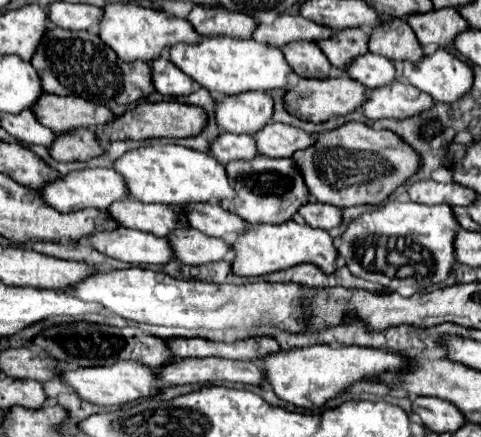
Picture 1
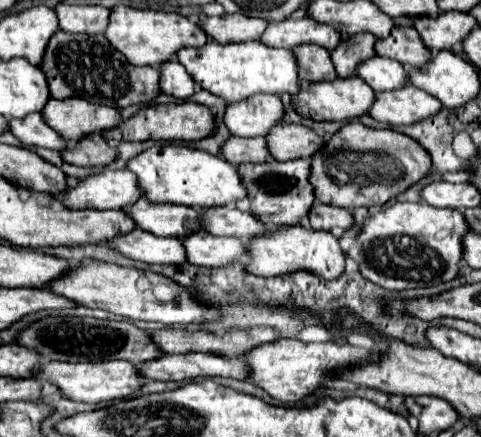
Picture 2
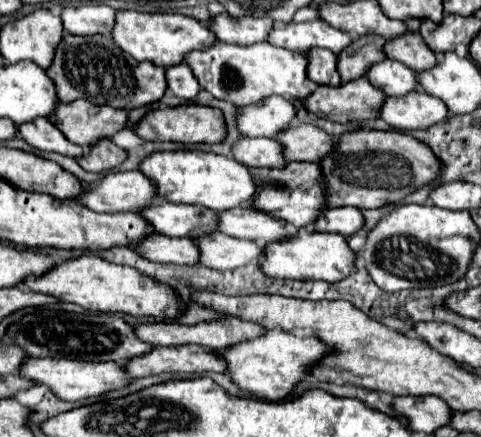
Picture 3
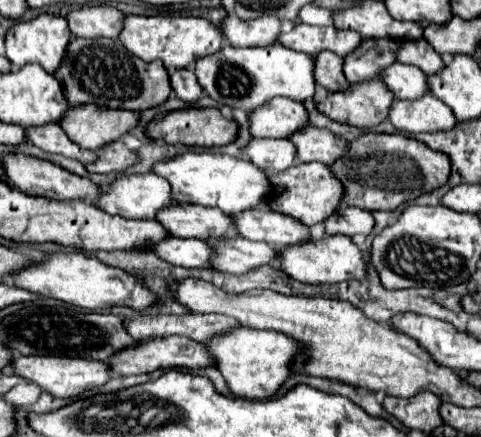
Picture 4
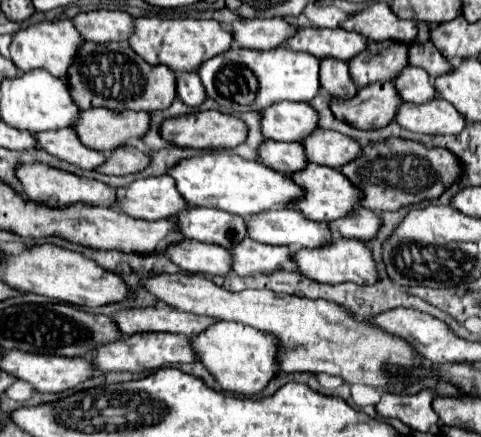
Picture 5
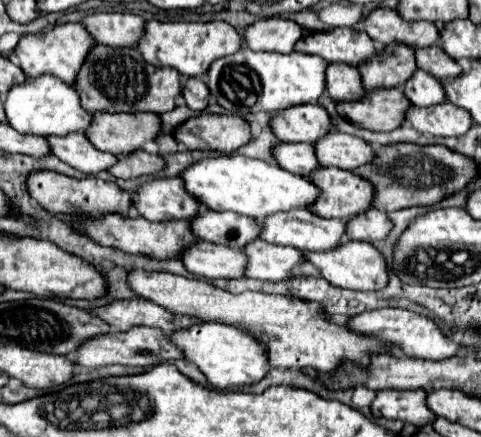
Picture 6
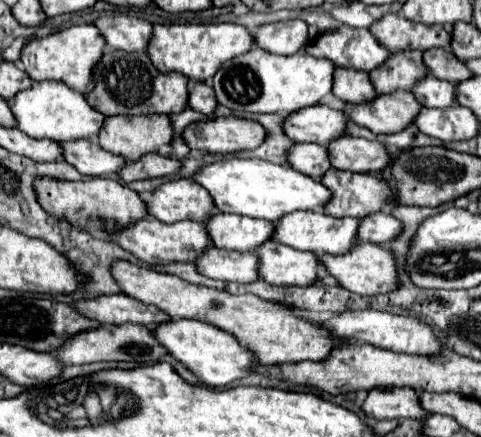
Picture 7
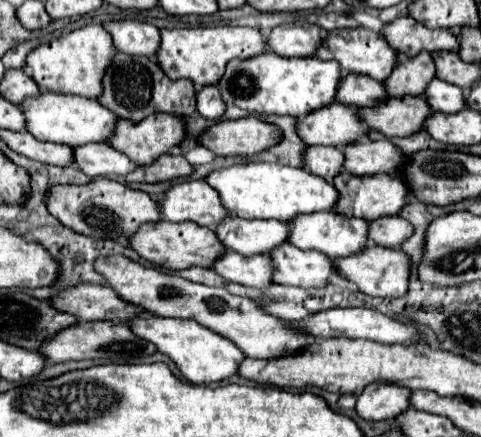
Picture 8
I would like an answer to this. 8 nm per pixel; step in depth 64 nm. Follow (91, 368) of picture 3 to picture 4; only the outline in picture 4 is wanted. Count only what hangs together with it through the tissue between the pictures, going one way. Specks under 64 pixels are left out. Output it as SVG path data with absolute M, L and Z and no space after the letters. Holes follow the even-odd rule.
M18 356L10 362L10 368L16 376L22 376L28 382L38 384L44 392L52 394L52 396L60 396L60 398L74 398L78 394L82 394L86 388L94 388L94 386L102 386L110 372L108 372L108 364L104 362L96 362L96 360L70 360L70 358L62 358L62 356Z

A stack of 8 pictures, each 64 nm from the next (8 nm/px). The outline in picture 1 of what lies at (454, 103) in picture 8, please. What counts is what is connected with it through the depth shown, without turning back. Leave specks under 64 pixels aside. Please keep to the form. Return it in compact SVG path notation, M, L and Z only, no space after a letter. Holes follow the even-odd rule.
M364 54L358 56L348 68L346 74L366 88L382 88L398 80L398 68L392 60L378 56L378 54Z

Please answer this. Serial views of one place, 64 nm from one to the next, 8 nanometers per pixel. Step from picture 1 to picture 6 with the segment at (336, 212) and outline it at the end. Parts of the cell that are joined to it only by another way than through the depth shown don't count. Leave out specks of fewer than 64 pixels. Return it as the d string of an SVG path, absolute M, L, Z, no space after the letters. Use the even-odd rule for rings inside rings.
M370 208L368 212L354 216L348 224L346 236L350 240L362 240L362 242L380 242L388 232L392 230L392 220L388 220L384 210Z

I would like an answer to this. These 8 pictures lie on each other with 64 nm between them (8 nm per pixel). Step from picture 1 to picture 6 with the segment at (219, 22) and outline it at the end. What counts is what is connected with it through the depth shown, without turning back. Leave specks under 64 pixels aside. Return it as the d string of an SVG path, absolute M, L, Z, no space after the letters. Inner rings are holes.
M268 18L262 22L254 22L244 32L244 42L252 50L264 52L294 52L296 40L304 36L304 28L294 20Z

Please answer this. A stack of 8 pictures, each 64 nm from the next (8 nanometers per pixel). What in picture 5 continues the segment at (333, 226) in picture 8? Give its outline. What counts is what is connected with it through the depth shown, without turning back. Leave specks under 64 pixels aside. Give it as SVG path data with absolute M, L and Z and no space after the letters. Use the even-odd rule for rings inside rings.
M282 208L262 212L246 220L248 236L264 242L288 248L322 248L330 242L332 232L326 222L308 220L300 210Z

